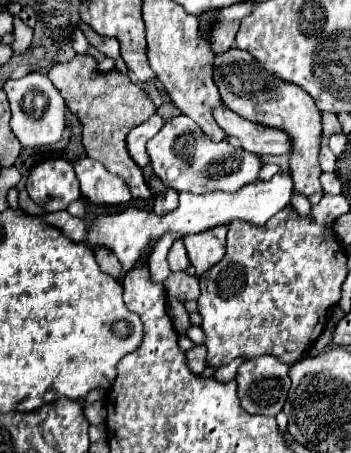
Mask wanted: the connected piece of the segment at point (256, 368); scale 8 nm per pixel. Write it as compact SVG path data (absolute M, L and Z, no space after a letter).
M261 355L261 357L249 359L237 369L237 385L239 385L237 395L241 399L241 407L247 413L275 417L283 409L283 403L287 399L287 391L291 387L289 365L283 363L281 359L277 359L275 355Z

